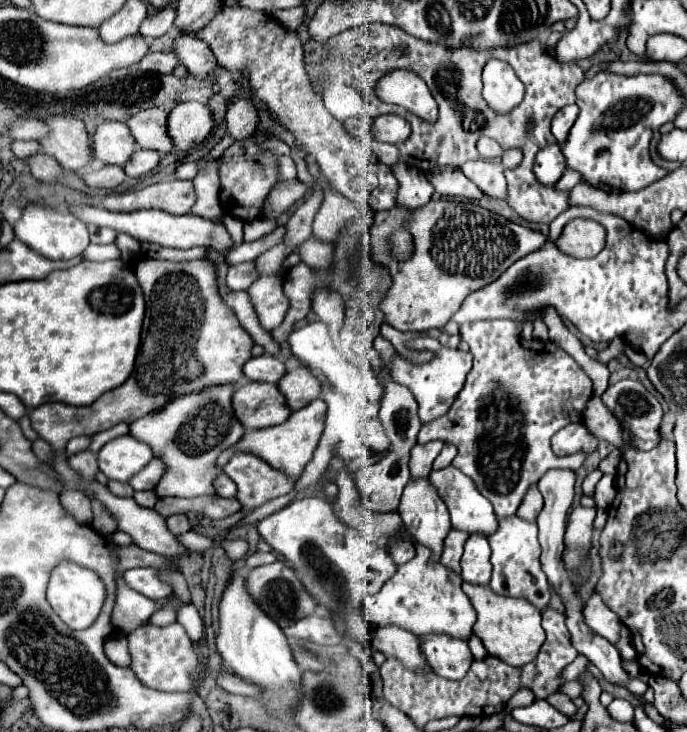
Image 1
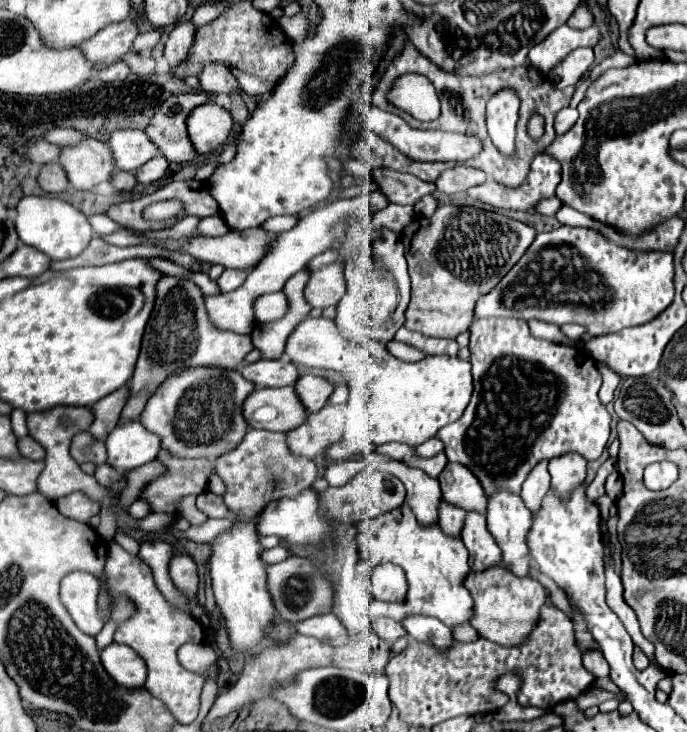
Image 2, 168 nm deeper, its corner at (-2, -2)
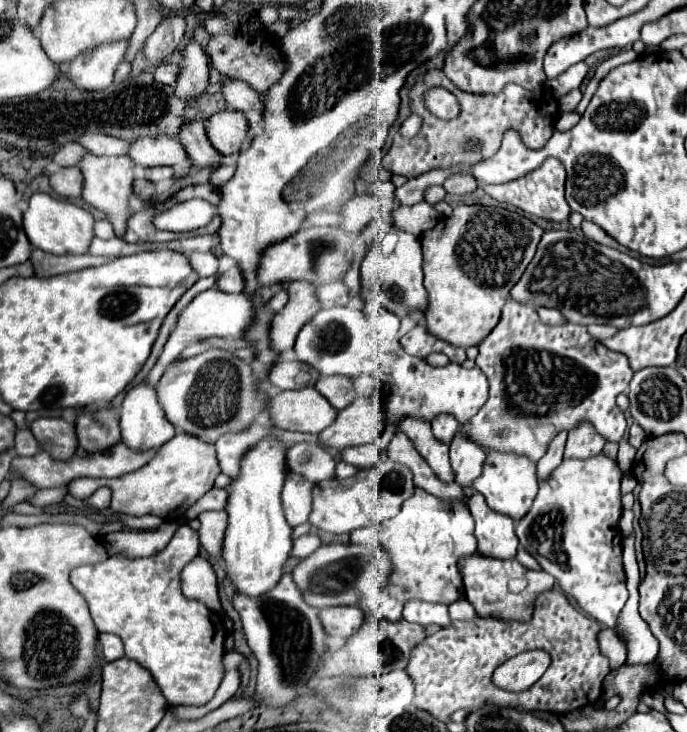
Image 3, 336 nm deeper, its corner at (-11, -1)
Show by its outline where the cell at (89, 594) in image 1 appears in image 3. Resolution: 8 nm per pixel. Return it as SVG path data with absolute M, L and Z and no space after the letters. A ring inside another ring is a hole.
M181 525L169 545L153 555L153 557L125 557L113 555L103 563L97 565L83 565L71 571L73 587L85 597L91 617L99 633L115 633L125 643L125 655L141 663L145 669L151 671L155 683L159 685L161 693L165 695L171 707L175 705L195 705L201 707L209 703L223 679L223 663L221 657L225 653L223 641L228 631L219 613L209 611L203 603L185 599L179 587L179 573L181 569L199 554L199 535L189 525Z

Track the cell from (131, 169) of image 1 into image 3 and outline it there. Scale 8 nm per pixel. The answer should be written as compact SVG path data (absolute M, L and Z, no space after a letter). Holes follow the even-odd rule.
M149 167L145 169L145 179L157 183L163 179L171 179L173 177L173 167Z

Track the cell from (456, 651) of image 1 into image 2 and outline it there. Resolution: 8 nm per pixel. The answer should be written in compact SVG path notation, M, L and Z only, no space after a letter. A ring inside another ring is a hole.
M408 616L402 626L412 638L416 638L418 642L430 642L440 652L450 648L450 644L454 642L452 630L446 628L446 624L442 624L440 620L434 620L432 616Z

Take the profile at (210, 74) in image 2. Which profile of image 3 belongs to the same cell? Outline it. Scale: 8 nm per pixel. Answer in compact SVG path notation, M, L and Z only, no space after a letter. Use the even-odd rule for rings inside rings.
M227 79L223 83L223 89L221 89L227 105L231 105L235 111L259 111L263 109L263 103L259 99L259 93L255 93L251 89L251 85L247 81L241 81L241 79Z

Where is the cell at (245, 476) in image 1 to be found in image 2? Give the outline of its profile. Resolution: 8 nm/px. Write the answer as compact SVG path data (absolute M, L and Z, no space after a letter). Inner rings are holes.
M248 428L244 440L232 448L230 452L218 456L214 462L214 472L224 480L226 506L242 518L254 516L260 512L270 500L278 500L284 496L296 496L302 490L310 488L316 480L316 464L304 456L296 456L290 452L286 434Z

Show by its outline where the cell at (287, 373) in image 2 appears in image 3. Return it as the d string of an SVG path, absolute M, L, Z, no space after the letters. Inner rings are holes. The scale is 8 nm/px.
M277 359L277 363L273 363L273 367L269 369L267 381L271 387L275 387L277 391L285 391L285 389L299 389L305 387L307 383L315 383L319 375L313 371L311 375L311 367L299 361L285 361L285 359Z

